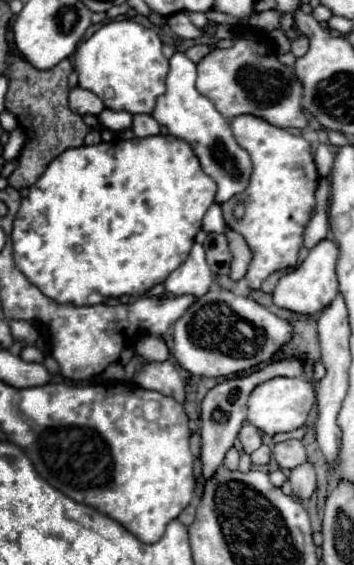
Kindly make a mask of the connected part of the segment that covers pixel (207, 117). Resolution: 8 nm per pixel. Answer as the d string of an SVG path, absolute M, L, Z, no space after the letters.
M176 52L170 58L166 94L158 98L158 104L152 116L158 124L164 124L174 138L184 140L194 150L194 154L200 160L202 170L218 186L216 196L214 196L218 204L230 200L232 196L240 194L248 186L250 172L252 172L250 156L244 148L236 144L228 120L214 108L214 104L204 94L196 90L196 64L190 58L186 58L182 52Z

